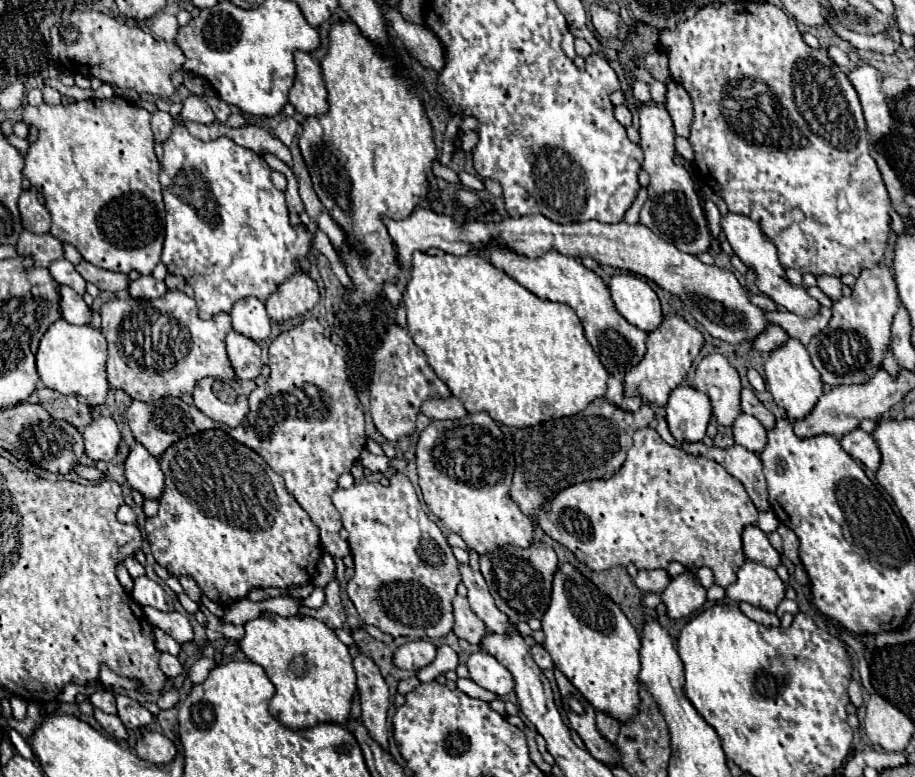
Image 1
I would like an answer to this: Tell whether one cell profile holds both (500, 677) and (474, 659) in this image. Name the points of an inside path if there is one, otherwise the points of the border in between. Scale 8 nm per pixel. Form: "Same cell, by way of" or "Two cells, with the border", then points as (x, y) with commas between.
Same cell, by way of (475, 659)

